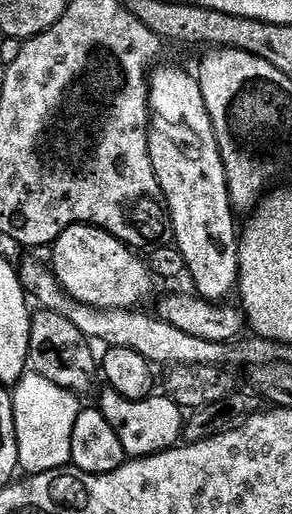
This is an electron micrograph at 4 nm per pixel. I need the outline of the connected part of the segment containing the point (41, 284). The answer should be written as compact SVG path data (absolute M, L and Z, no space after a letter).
M30 258L23 266L20 266L20 277L23 288L27 295L43 310L60 312L80 332L85 338L93 340L95 343L106 342L107 347L120 346L122 348L132 348L146 357L147 362L157 364L157 362L170 362L179 366L191 366L192 364L208 364L217 366L219 364L230 364L226 362L248 362L250 366L261 365L263 360L270 360L275 357L275 343L269 340L253 340L254 342L242 342L237 344L227 344L224 342L209 342L188 332L181 331L172 324L168 324L164 319L155 316L153 313L141 314L143 311L138 308L121 310L120 308L96 308L76 300L72 295L66 293L66 289L58 282L53 269L36 259Z

